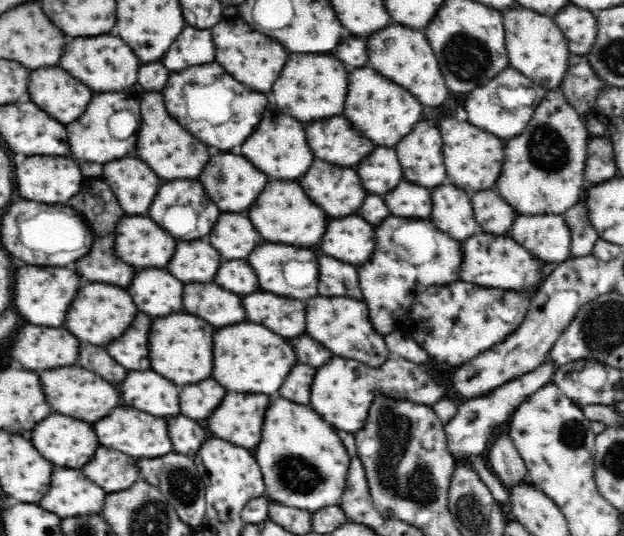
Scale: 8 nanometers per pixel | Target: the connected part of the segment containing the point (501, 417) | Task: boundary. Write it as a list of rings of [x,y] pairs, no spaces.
[[[548,359],[540,368],[536,368],[534,372],[528,372],[524,376],[505,382],[498,388],[491,390],[486,396],[479,396],[461,403],[457,408],[456,414],[454,414],[454,418],[444,426],[447,434],[448,451],[452,453],[452,457],[458,460],[470,455],[482,455],[483,450],[488,448],[488,442],[490,442],[492,436],[499,432],[498,428],[500,429],[502,424],[510,422],[514,410],[522,402],[526,402],[528,396],[542,388],[542,386],[548,385],[557,370],[555,365]]]

